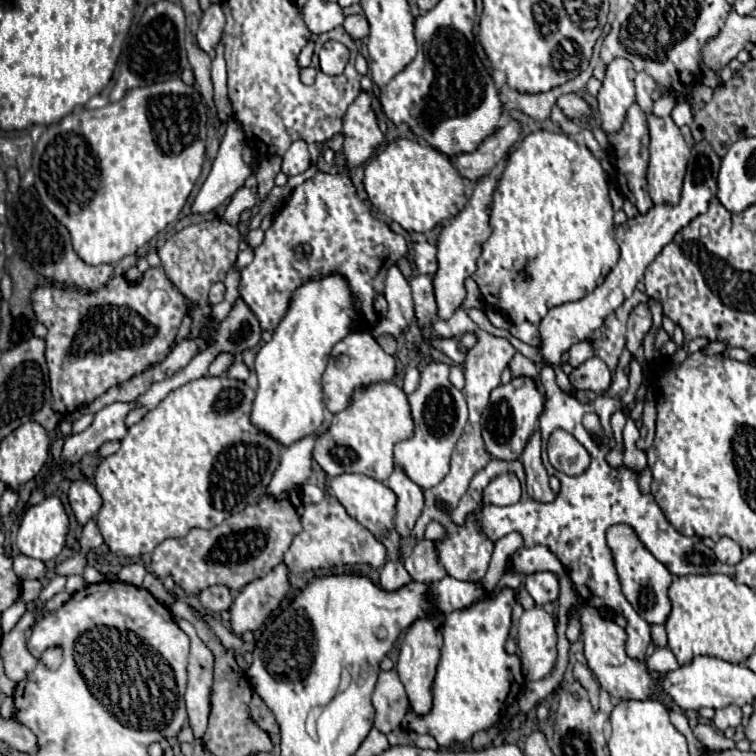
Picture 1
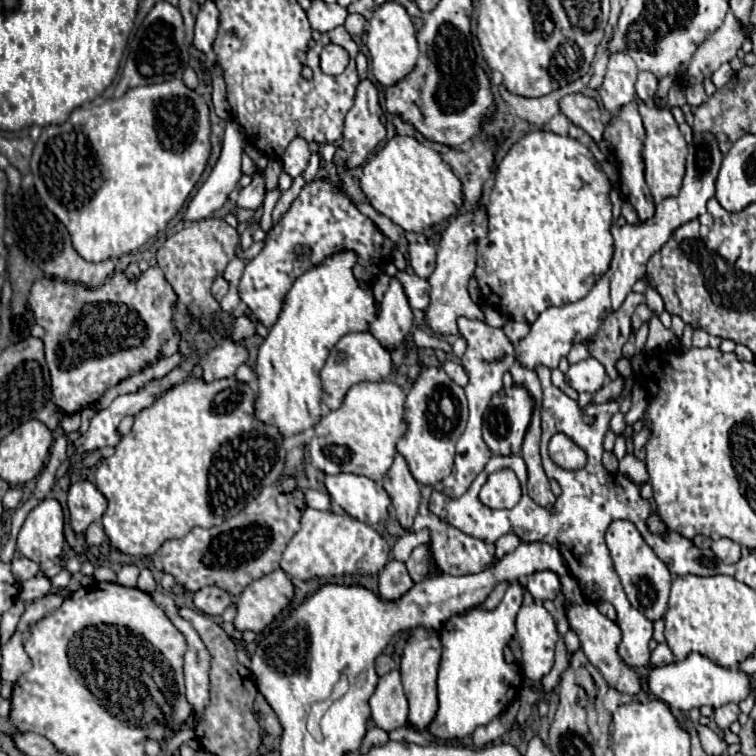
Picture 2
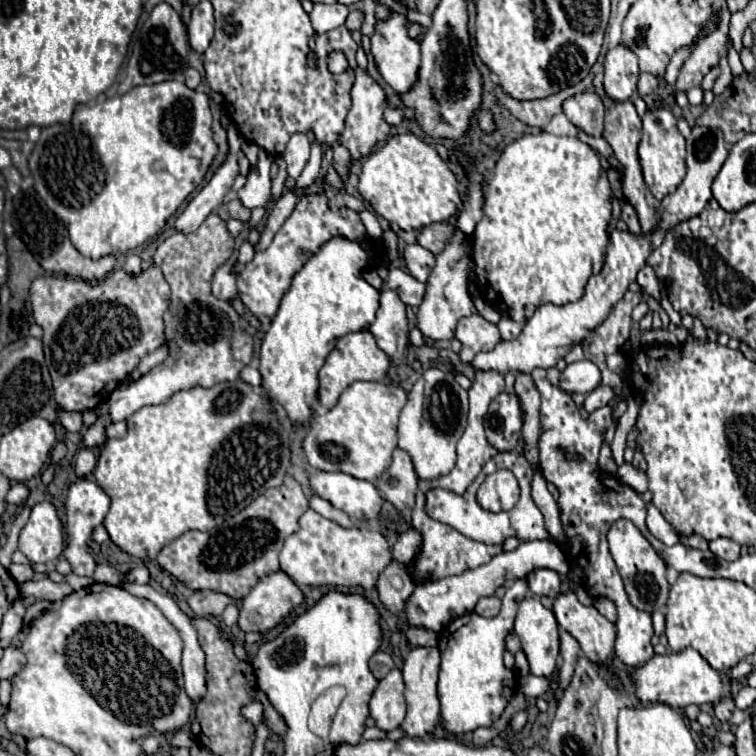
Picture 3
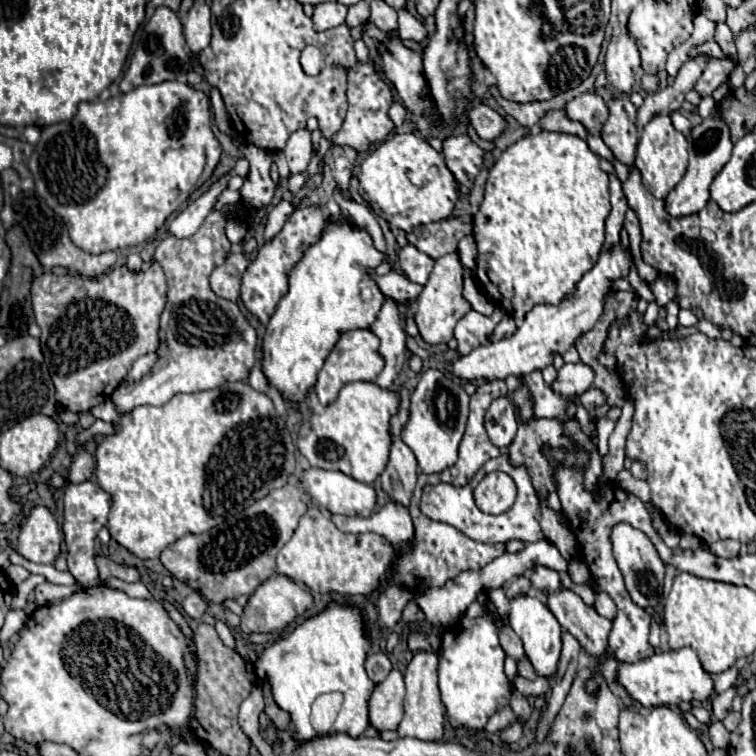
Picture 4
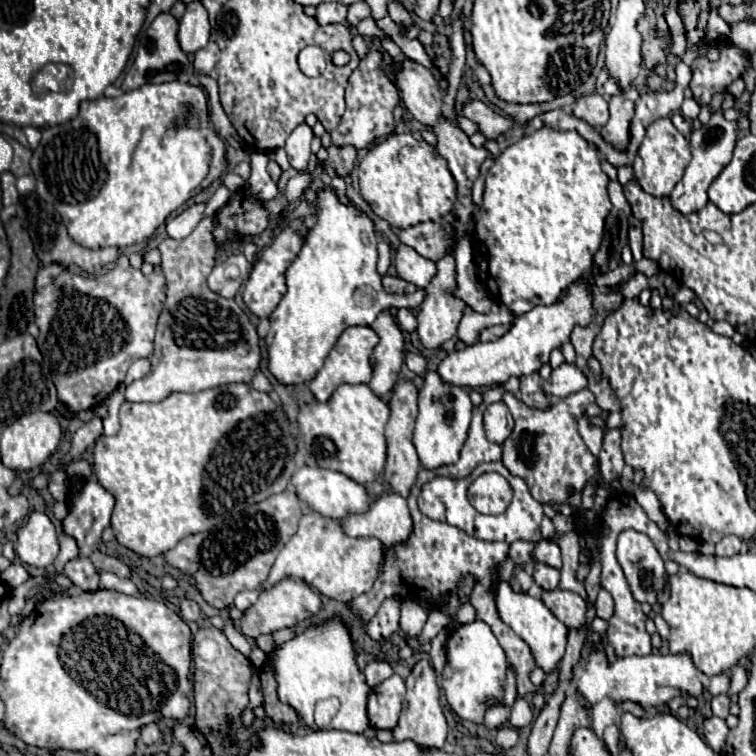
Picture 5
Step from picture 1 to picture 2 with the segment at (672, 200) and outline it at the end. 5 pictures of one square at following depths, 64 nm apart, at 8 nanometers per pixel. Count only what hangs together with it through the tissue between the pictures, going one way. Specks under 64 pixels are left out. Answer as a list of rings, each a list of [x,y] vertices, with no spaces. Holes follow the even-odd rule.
[[[638,102],[638,108],[644,128],[646,128],[646,140],[644,140],[644,150],[642,150],[644,164],[646,164],[646,168],[644,168],[646,182],[654,196],[654,202],[660,202],[668,196],[676,196],[682,186],[684,162],[686,162],[686,140],[684,140],[682,132],[678,130],[678,122],[674,120],[670,110],[648,108],[643,102]]]

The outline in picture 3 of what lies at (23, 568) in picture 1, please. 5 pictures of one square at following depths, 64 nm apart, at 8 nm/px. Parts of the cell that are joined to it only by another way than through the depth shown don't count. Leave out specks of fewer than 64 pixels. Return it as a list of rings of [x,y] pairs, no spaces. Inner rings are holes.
[[[12,564],[12,566],[8,568],[8,572],[12,574],[12,578],[14,578],[18,584],[24,584],[24,582],[28,582],[28,580],[34,576],[32,568],[30,568],[30,566],[24,566],[24,564]]]

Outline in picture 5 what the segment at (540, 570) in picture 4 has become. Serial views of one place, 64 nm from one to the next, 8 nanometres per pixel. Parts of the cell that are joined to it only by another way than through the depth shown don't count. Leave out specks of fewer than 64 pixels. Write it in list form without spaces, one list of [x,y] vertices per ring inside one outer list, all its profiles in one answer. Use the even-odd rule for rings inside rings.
[[[536,562],[534,564],[534,580],[538,582],[538,586],[542,590],[554,590],[560,582],[560,570],[548,566],[548,564],[542,564],[542,562]]]

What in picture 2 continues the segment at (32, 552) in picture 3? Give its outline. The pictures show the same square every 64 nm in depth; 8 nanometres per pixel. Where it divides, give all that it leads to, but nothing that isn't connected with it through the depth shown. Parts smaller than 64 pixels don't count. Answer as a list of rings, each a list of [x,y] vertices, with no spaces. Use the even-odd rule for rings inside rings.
[[[54,498],[42,500],[26,518],[18,534],[18,550],[34,562],[54,560],[64,548],[64,514]]]

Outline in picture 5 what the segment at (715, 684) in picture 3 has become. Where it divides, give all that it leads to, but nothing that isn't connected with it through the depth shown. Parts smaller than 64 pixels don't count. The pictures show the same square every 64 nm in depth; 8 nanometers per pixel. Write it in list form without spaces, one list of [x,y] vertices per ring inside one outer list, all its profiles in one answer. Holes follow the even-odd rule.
[[[590,650],[588,656],[582,656],[580,662],[572,668],[572,682],[580,696],[586,698],[588,704],[598,704],[602,698],[610,698],[616,704],[626,700],[648,706],[662,706],[678,694],[684,696],[700,696],[704,686],[700,682],[700,672],[694,668],[692,658],[688,654],[648,654],[648,656],[626,656],[616,658],[614,664],[608,662],[604,650]]]

